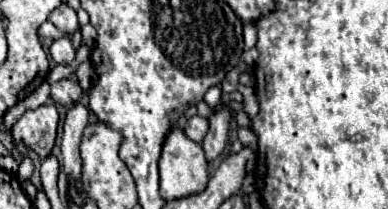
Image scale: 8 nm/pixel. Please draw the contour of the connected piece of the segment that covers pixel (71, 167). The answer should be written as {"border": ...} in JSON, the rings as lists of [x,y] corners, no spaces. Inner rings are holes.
{"border":[[[73,105],[67,111],[65,117],[65,127],[63,127],[63,167],[69,177],[69,181],[75,181],[79,187],[79,173],[81,173],[81,157],[79,157],[79,143],[83,137],[83,129],[89,123],[89,109],[83,105]]]}

